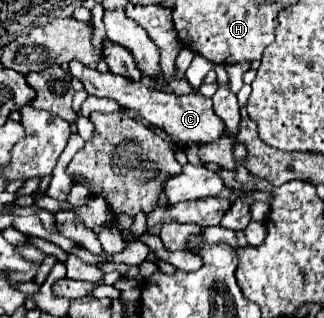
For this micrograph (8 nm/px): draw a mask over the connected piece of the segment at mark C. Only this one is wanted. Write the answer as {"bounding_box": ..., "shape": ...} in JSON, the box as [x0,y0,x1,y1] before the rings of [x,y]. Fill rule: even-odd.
{"bounding_box":[69,61,225,143],"shape":[[[71,61],[69,70],[73,77],[81,79],[81,83],[85,85],[85,91],[89,95],[97,95],[97,97],[109,97],[115,99],[117,103],[121,103],[121,107],[127,109],[137,109],[141,111],[143,119],[159,129],[163,129],[169,137],[175,137],[181,143],[211,143],[215,139],[219,139],[225,131],[225,127],[221,125],[221,119],[217,119],[217,115],[213,115],[213,103],[211,99],[203,97],[201,93],[189,93],[189,95],[173,95],[167,89],[157,89],[147,85],[145,81],[131,81],[127,77],[119,77],[113,73],[99,73],[97,69],[89,69],[85,65],[81,65],[79,61]]]}

